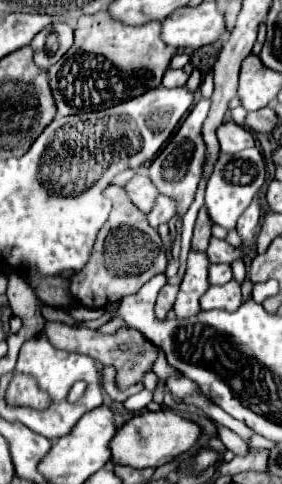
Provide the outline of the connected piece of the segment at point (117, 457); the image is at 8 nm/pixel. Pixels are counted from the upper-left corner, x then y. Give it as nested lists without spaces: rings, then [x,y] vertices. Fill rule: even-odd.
[[[143,412],[135,418],[131,418],[129,422],[125,422],[117,434],[113,436],[113,440],[109,442],[109,450],[111,450],[111,464],[121,464],[121,466],[131,466],[131,468],[157,468],[161,464],[171,462],[173,458],[189,452],[193,448],[193,444],[197,442],[201,434],[201,428],[181,416],[177,416],[175,412]]]

